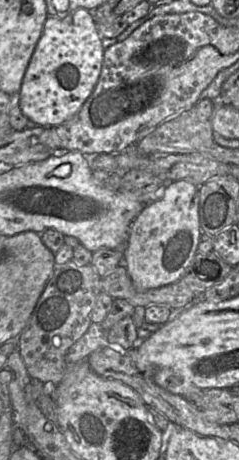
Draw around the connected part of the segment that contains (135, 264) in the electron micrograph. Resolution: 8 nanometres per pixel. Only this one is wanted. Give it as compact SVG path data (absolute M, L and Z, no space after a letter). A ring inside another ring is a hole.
M183 180L167 182L160 197L145 205L132 221L123 248L123 265L136 289L169 285L188 271L200 239L198 187Z

